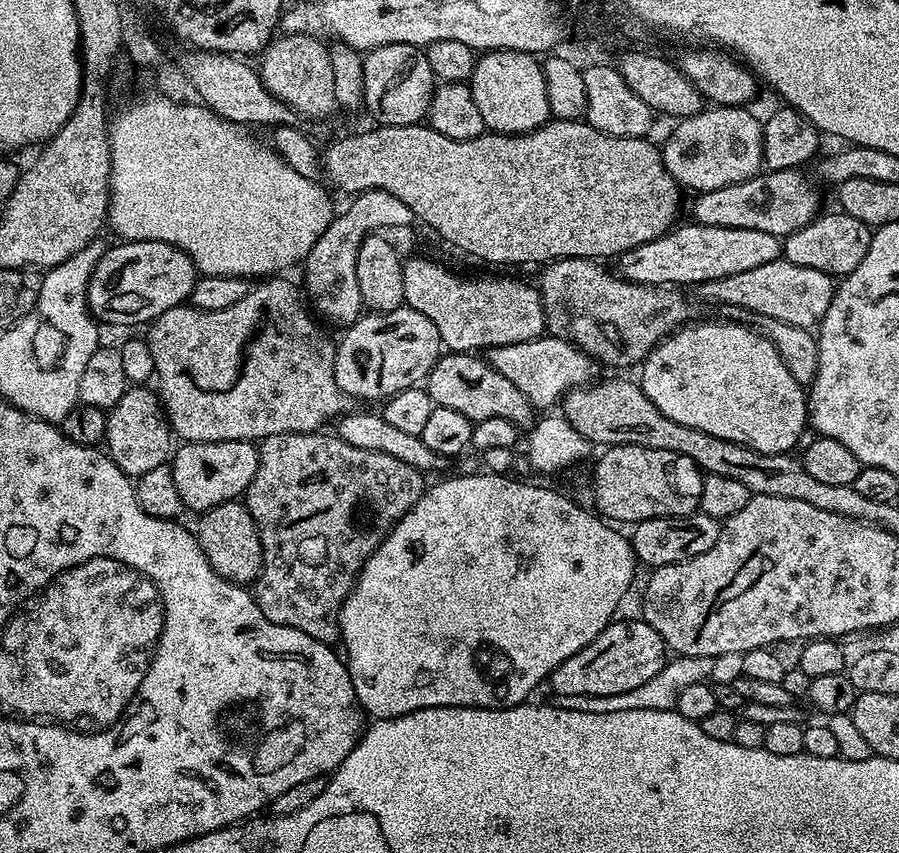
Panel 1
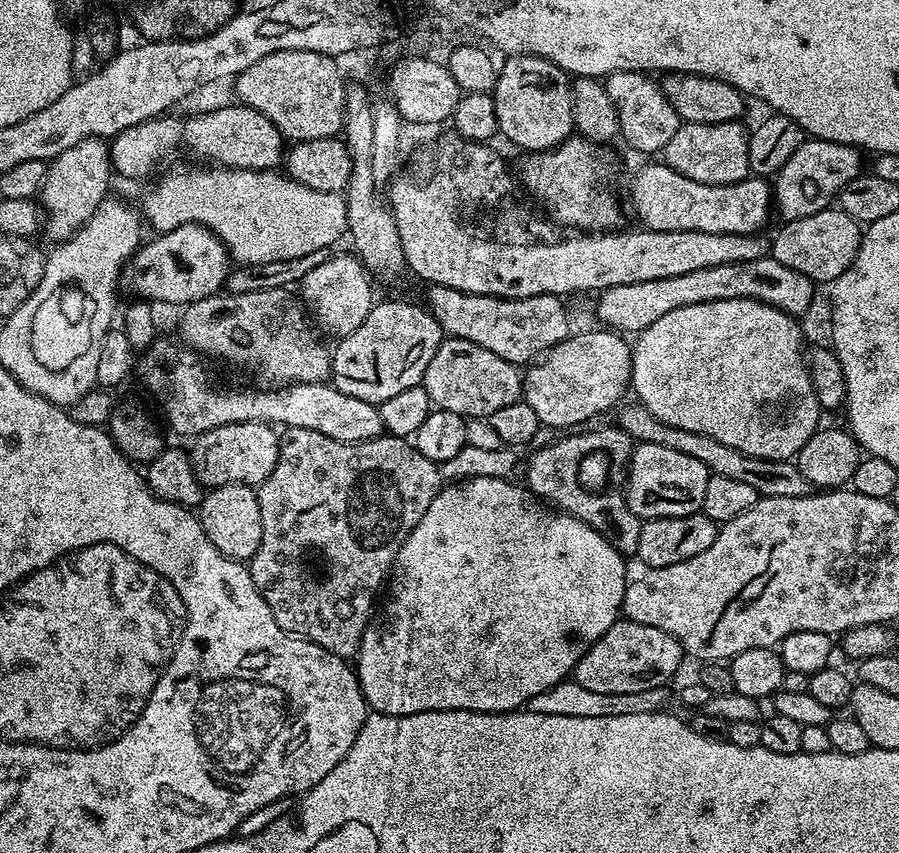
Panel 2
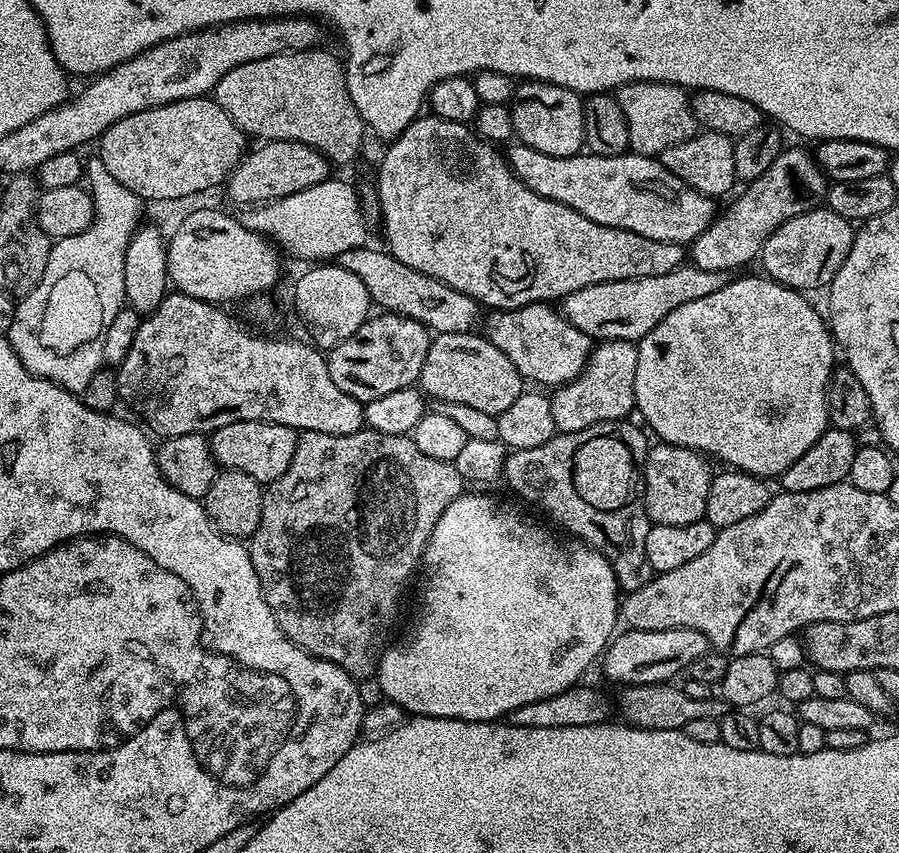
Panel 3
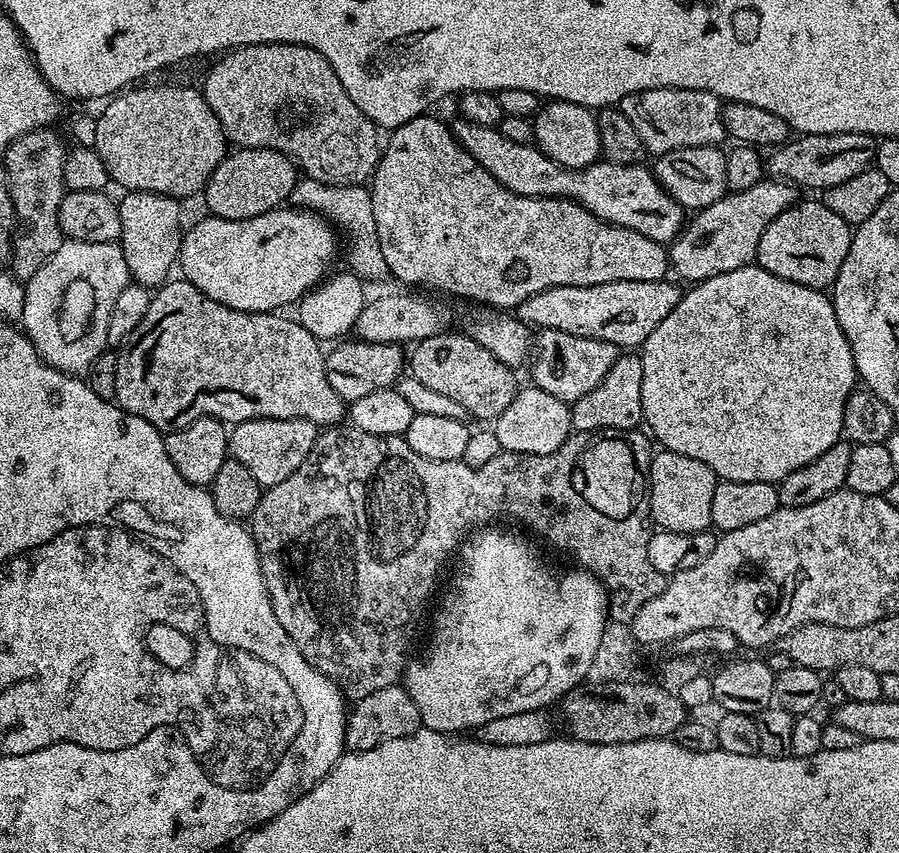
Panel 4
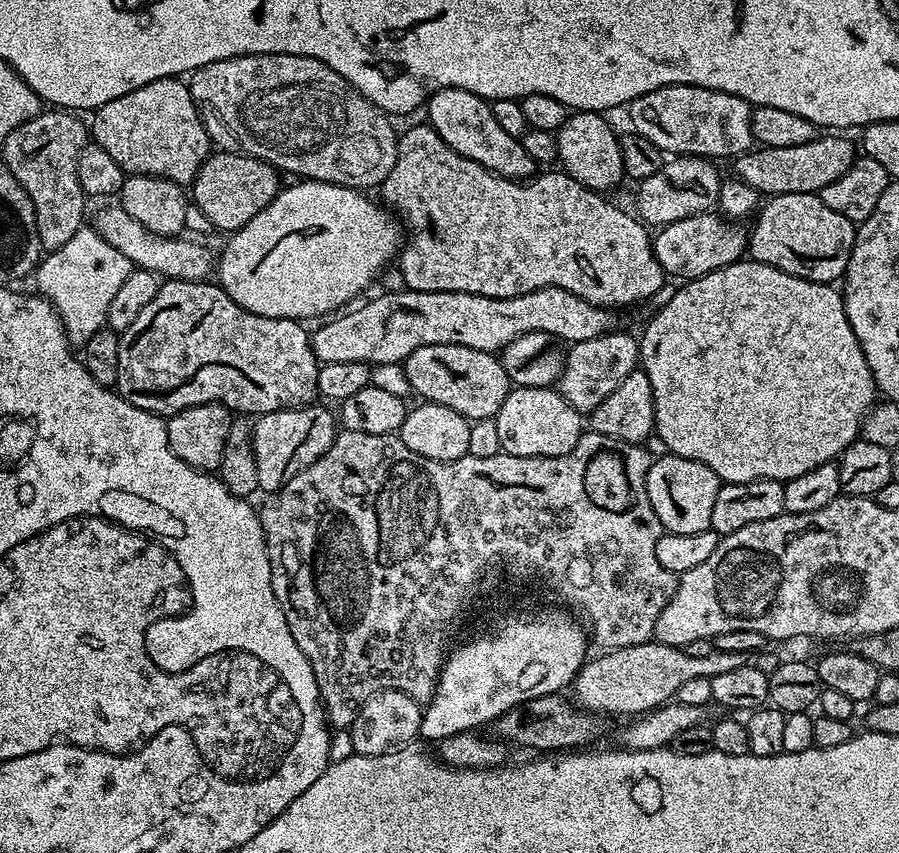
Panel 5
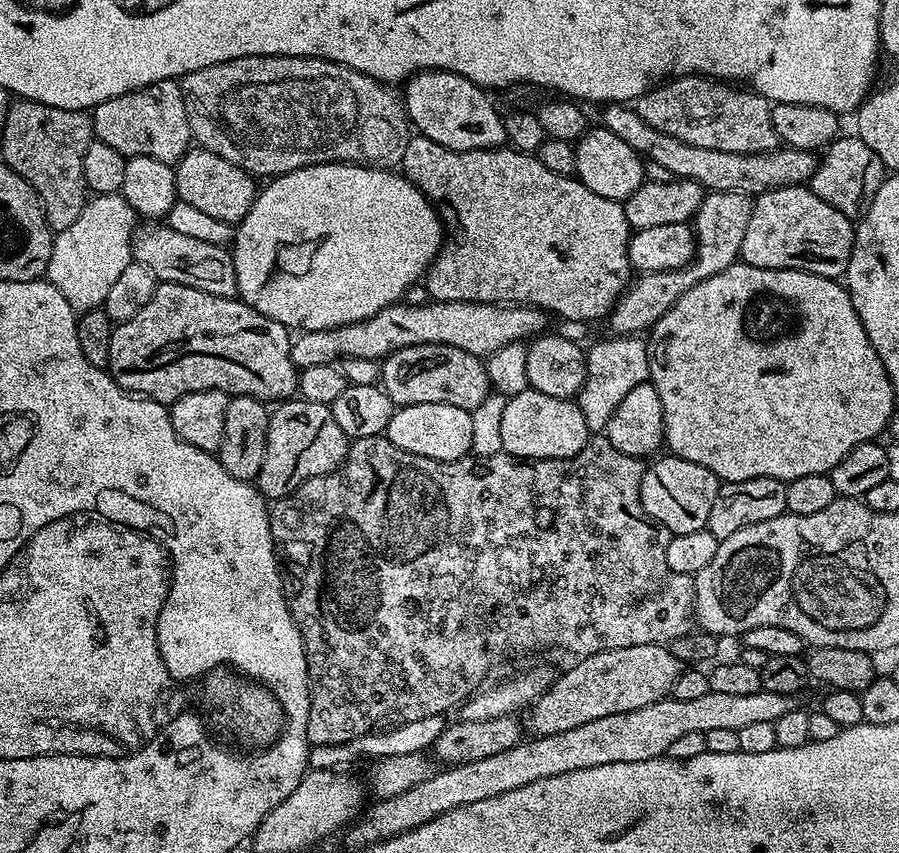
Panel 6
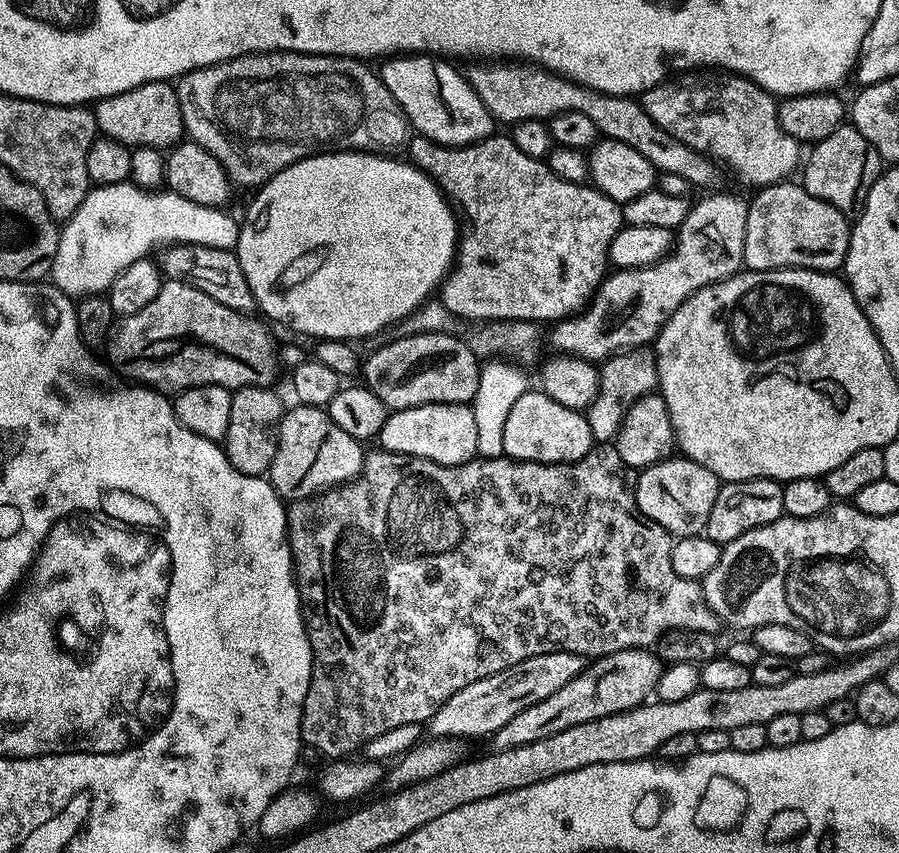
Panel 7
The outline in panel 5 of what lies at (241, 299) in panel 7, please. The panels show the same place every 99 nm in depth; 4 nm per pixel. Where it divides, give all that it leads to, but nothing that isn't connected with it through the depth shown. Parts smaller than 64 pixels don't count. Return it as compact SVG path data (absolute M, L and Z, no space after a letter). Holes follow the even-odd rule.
M112 202L109 208L104 208L93 220L90 220L91 227L118 254L122 254L128 259L129 265L136 268L144 268L148 272L155 272L161 278L169 280L202 280L207 281L208 276L208 248L204 244L199 244L199 239L188 238L184 240L183 235L178 236L155 236L136 218L126 214L126 210L120 207L119 203Z

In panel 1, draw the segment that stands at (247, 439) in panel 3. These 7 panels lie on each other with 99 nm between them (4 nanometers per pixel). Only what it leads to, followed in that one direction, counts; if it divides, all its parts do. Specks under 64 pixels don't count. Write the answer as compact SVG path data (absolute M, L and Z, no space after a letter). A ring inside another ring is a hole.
M223 440L222 442L181 443L171 453L170 467L174 486L182 494L182 502L189 513L208 512L222 502L240 500L245 495L258 470L260 453L251 440Z

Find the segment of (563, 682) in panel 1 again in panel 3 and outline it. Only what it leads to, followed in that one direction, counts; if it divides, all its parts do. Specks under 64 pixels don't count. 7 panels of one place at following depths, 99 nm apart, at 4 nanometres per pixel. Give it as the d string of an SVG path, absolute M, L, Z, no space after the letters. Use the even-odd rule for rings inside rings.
M628 628L613 635L602 657L603 675L612 679L616 686L629 684L667 684L675 681L676 675L687 673L694 658L710 651L706 634L689 628L670 630L638 630Z

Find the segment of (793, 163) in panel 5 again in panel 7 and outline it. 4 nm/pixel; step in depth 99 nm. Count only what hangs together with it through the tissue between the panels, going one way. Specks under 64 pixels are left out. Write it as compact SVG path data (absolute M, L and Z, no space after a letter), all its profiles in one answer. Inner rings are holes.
M474 62L466 68L466 79L468 85L478 94L478 98L482 98L482 102L486 106L486 110L490 110L493 121L500 120L505 126L511 126L518 122L526 122L527 120L543 120L545 122L552 117L562 114L563 112L577 112L578 114L586 114L586 118L590 118L590 122L594 122L597 133L601 137L609 140L617 140L618 142L626 142L626 146L638 150L638 154L642 154L642 158L646 158L646 162L650 162L655 166L657 173L668 176L677 176L677 181L683 182L693 189L704 188L700 190L712 190L717 187L716 184L716 168L717 161L701 155L700 152L694 151L678 142L678 138L674 138L674 134L670 134L666 130L662 130L662 126L658 126L650 118L650 114L646 114L643 103L639 99L631 96L615 96L614 94L606 94L599 92L593 88L587 88L585 84L578 84L575 80L568 80L567 77L556 71L541 66L539 63L533 62Z

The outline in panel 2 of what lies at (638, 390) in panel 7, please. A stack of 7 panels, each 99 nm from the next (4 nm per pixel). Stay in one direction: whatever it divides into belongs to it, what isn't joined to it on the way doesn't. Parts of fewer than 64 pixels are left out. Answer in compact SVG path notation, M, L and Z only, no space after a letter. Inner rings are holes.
M437 284L431 285L427 290L429 292L426 307L449 337L475 342L477 346L483 346L493 354L498 354L498 358L506 358L506 362L517 366L531 365L570 335L568 312L564 309L565 301L558 296L475 296L469 292L459 292Z

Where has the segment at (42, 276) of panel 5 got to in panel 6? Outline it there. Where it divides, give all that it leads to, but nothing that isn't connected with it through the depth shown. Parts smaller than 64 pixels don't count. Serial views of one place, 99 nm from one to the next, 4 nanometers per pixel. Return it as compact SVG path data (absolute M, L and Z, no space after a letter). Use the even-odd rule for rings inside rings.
M93 195L85 203L82 214L74 226L55 233L52 241L52 253L46 279L70 302L70 306L80 314L91 308L103 305L110 286L126 270L132 259L132 233L138 227L136 211L124 201L124 197Z

